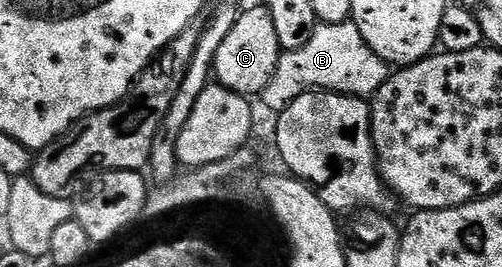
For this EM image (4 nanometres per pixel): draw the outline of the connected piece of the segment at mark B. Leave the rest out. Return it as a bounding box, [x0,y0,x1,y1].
[260,21,392,113]

